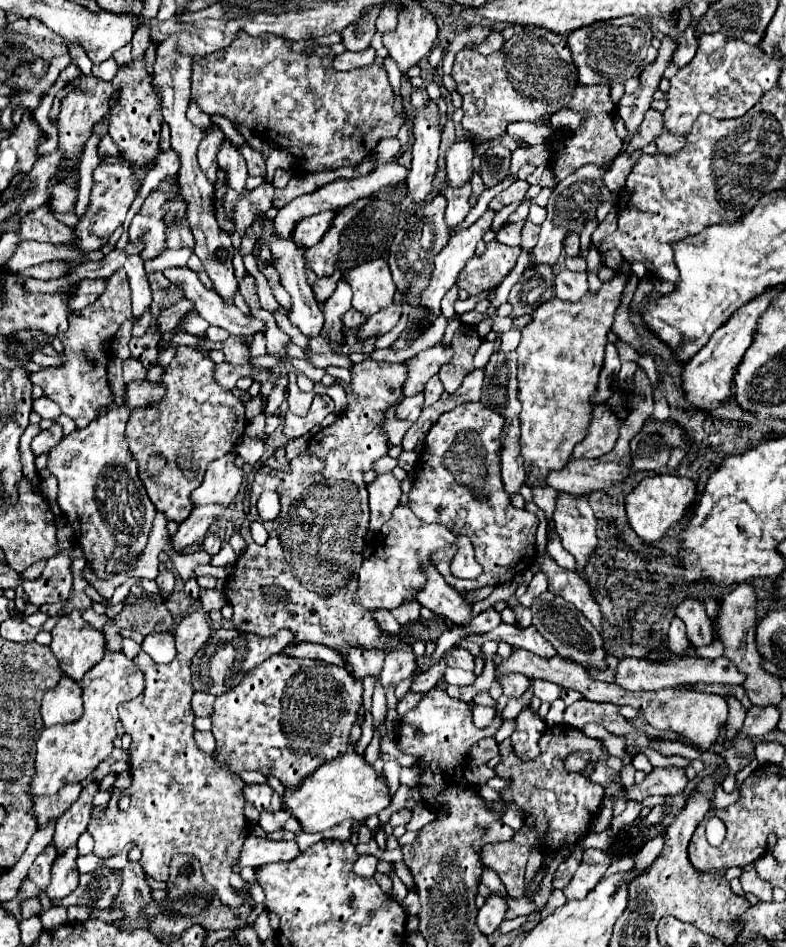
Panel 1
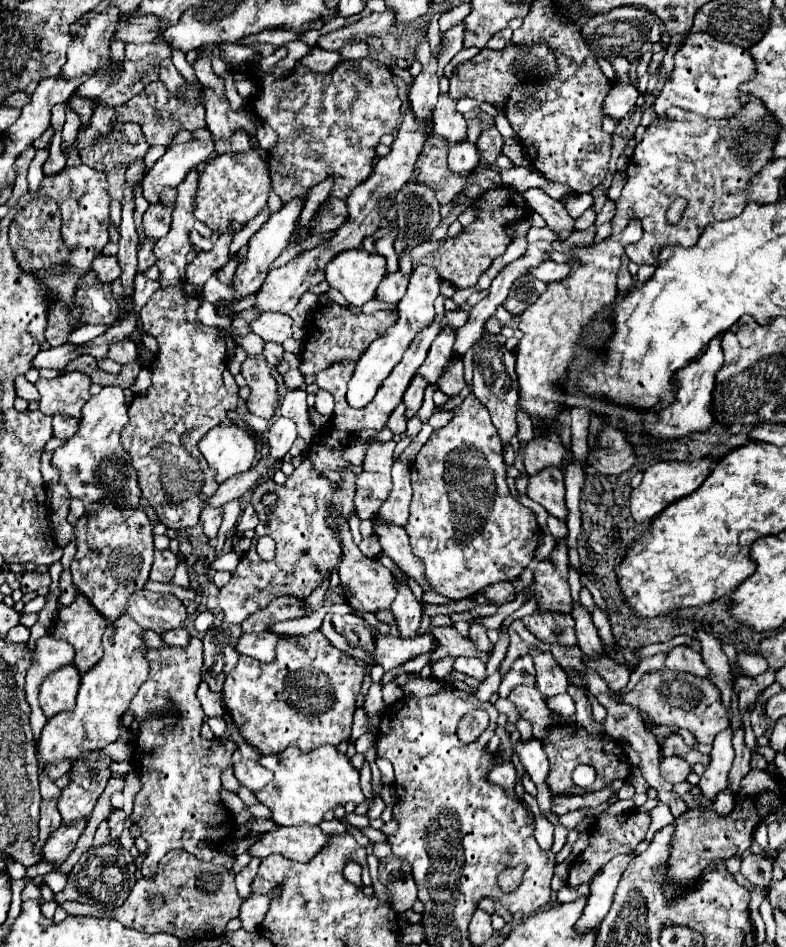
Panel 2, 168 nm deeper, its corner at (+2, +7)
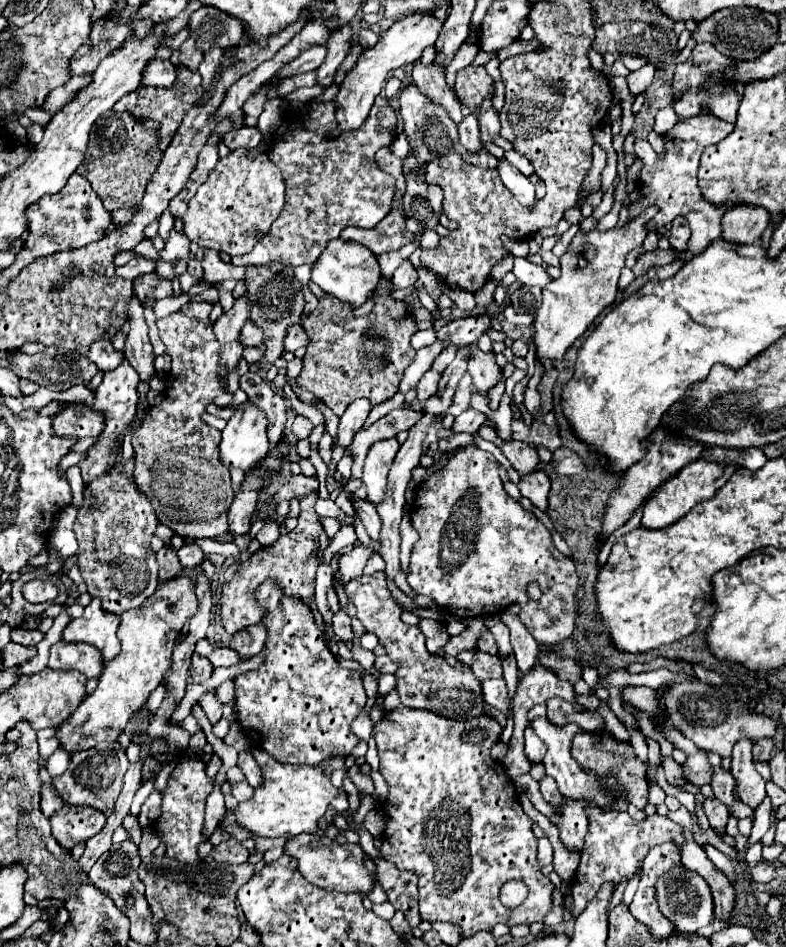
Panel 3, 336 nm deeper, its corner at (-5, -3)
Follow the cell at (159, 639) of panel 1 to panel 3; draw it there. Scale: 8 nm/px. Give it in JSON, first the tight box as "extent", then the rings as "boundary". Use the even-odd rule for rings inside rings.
{"extent":[192,654,212,682],"boundary":[[[192,654],[192,680],[194,682],[204,682],[212,676],[212,664],[208,658],[202,658],[200,654]]]}

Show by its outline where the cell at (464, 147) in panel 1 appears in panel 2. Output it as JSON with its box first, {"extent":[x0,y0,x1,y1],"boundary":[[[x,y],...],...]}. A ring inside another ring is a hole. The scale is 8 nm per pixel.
{"extent":[433,96,467,146],"boundary":[[[439,96],[439,102],[433,112],[433,132],[445,138],[447,146],[467,140],[467,122],[461,112],[455,108],[455,100],[449,96]]]}

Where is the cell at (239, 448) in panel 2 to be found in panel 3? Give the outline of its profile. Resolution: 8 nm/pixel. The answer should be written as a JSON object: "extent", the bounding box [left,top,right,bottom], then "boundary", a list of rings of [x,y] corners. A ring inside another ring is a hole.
{"extent":[220,402,268,470],"boundary":[[[252,402],[238,406],[222,430],[220,442],[220,460],[226,468],[250,470],[258,460],[262,460],[268,450],[266,438],[268,418]]]}

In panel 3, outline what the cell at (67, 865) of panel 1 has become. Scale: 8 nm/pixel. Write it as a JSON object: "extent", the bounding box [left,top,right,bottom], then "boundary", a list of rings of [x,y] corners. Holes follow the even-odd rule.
{"extent":[50,806,106,850],"boundary":[[[62,806],[52,814],[50,826],[52,836],[62,844],[66,850],[72,850],[80,840],[88,840],[90,836],[98,834],[106,824],[106,816],[90,806]]]}

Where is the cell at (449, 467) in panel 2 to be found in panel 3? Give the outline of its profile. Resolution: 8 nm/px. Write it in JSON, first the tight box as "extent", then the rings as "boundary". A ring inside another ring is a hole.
{"extent":[408,446,578,646],"boundary":[[[466,446],[458,450],[444,470],[432,474],[416,490],[412,504],[412,526],[418,532],[418,542],[412,548],[408,584],[416,594],[422,594],[436,602],[438,608],[458,616],[476,618],[496,614],[510,604],[520,604],[520,620],[540,646],[554,646],[574,632],[576,620],[576,588],[578,576],[574,562],[560,554],[552,544],[550,530],[528,510],[524,510],[514,498],[510,498],[498,476],[498,462],[492,454]],[[536,580],[542,590],[538,602],[528,600],[526,586]]]}

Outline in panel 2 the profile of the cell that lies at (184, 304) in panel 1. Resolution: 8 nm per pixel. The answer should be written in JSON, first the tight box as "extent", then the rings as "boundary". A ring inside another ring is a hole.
{"extent":[183,230,235,296],"boundary":[[[231,230],[227,234],[221,234],[213,250],[199,252],[197,258],[187,266],[187,282],[183,284],[183,292],[187,292],[187,296],[195,296],[197,290],[203,288],[203,284],[211,278],[211,274],[229,262],[229,244],[233,240],[233,234],[235,232]]]}

